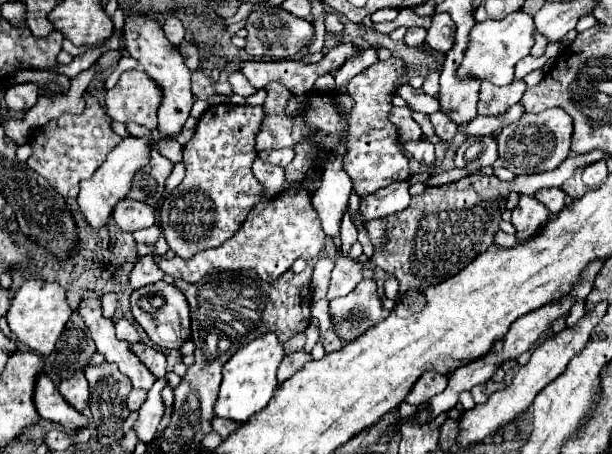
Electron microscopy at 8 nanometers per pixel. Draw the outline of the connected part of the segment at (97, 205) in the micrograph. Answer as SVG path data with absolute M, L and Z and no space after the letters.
M124 138L106 158L106 162L92 174L92 178L84 180L80 184L80 194L78 194L78 208L82 212L82 218L86 220L86 224L94 230L100 232L104 226L108 226L108 218L112 216L114 206L126 198L126 194L130 192L132 186L132 176L136 170L144 168L148 164L148 150L150 150L150 142L146 138Z

